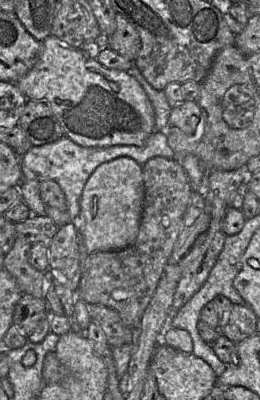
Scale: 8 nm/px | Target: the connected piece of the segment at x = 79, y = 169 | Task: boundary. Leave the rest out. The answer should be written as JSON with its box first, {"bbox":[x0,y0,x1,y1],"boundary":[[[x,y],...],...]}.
{"bbox":[21,132,174,221],"boundary":[[[161,132],[152,133],[143,146],[114,145],[105,148],[83,147],[63,135],[55,142],[31,146],[21,157],[23,180],[47,179],[57,182],[65,195],[67,210],[72,221],[80,214],[80,197],[90,175],[99,165],[119,157],[132,158],[143,166],[154,157],[174,160],[174,152],[167,144],[167,137]]]}

